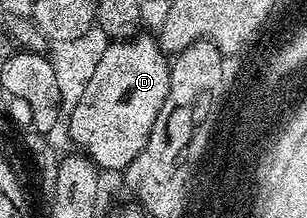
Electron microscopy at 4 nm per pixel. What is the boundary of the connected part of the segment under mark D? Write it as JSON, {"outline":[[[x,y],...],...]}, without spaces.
{"outline":[[[138,33],[133,38],[119,39],[111,42],[109,47],[104,49],[104,55],[100,57],[99,64],[92,72],[92,77],[89,78],[88,85],[85,86],[84,95],[80,98],[80,103],[73,110],[70,117],[70,141],[71,144],[81,154],[87,155],[90,160],[97,165],[103,172],[118,171],[121,172],[133,159],[138,156],[140,149],[144,149],[144,145],[148,141],[148,133],[152,133],[152,125],[156,125],[156,113],[160,113],[160,105],[164,105],[164,97],[168,97],[168,85],[170,84],[170,65],[171,60],[168,58],[167,52],[163,51],[162,44],[153,34],[144,35]]]}

